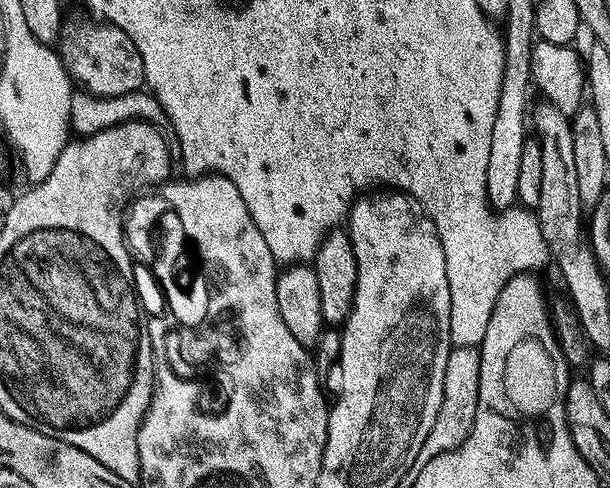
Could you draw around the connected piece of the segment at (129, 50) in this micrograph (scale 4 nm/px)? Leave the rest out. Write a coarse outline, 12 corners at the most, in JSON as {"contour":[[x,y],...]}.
{"contour":[[96,19],[63,26],[58,52],[85,93],[145,84],[130,35]]}

